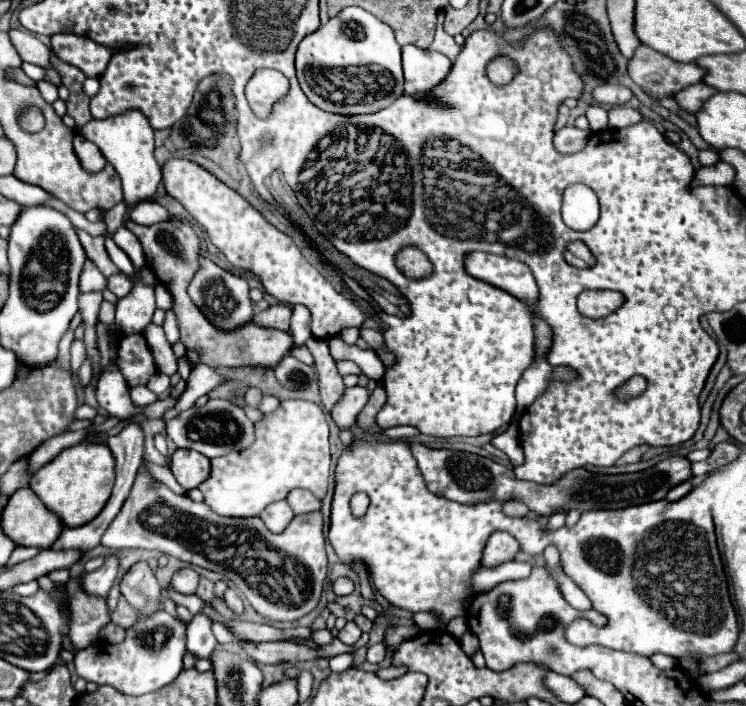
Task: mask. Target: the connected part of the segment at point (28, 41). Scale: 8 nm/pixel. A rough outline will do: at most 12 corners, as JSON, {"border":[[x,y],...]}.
{"border":[[10,31],[22,61],[46,69],[44,81],[62,85],[50,49],[28,31]]}

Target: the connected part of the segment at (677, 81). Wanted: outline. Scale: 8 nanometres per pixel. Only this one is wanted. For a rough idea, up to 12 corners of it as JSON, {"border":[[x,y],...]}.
{"border":[[640,45],[628,73],[650,97],[674,97],[702,81],[696,63],[678,63]]}

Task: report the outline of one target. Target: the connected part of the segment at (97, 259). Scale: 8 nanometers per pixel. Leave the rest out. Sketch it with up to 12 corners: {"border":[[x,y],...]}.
{"border":[[76,229],[88,259],[106,277],[118,273],[104,249],[105,237]]}

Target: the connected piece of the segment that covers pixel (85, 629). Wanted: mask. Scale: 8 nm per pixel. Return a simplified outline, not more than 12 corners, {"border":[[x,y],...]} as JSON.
{"border":[[80,579],[66,583],[76,625],[68,637],[74,651],[98,639],[110,621],[106,599],[80,591]]}

